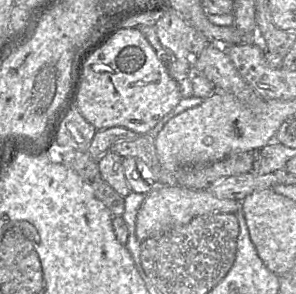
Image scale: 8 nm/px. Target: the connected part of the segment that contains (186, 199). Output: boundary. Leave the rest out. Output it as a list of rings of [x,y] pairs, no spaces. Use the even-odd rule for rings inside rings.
[[[181,186],[157,187],[146,195],[138,210],[135,225],[136,237],[142,243],[176,226],[188,224],[196,216],[208,213],[236,214],[240,207],[241,202],[233,199],[220,199],[210,190],[192,190]]]

